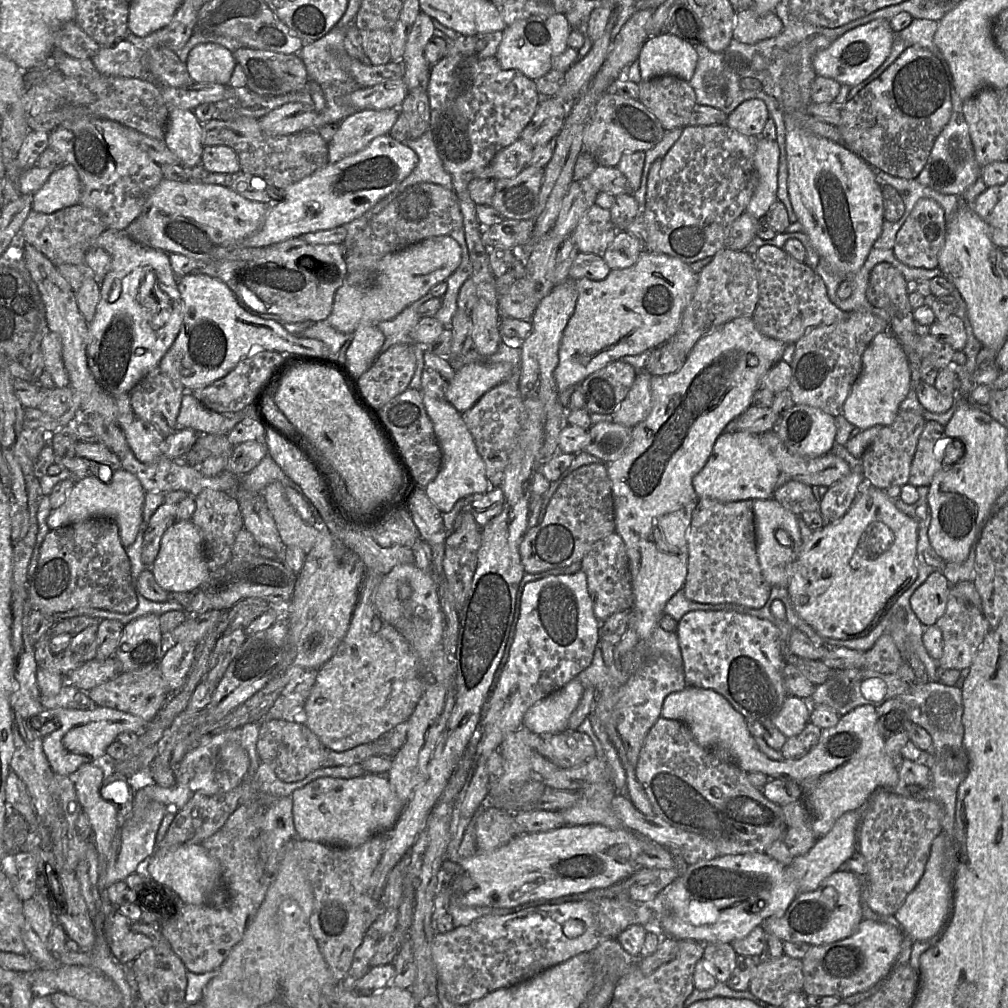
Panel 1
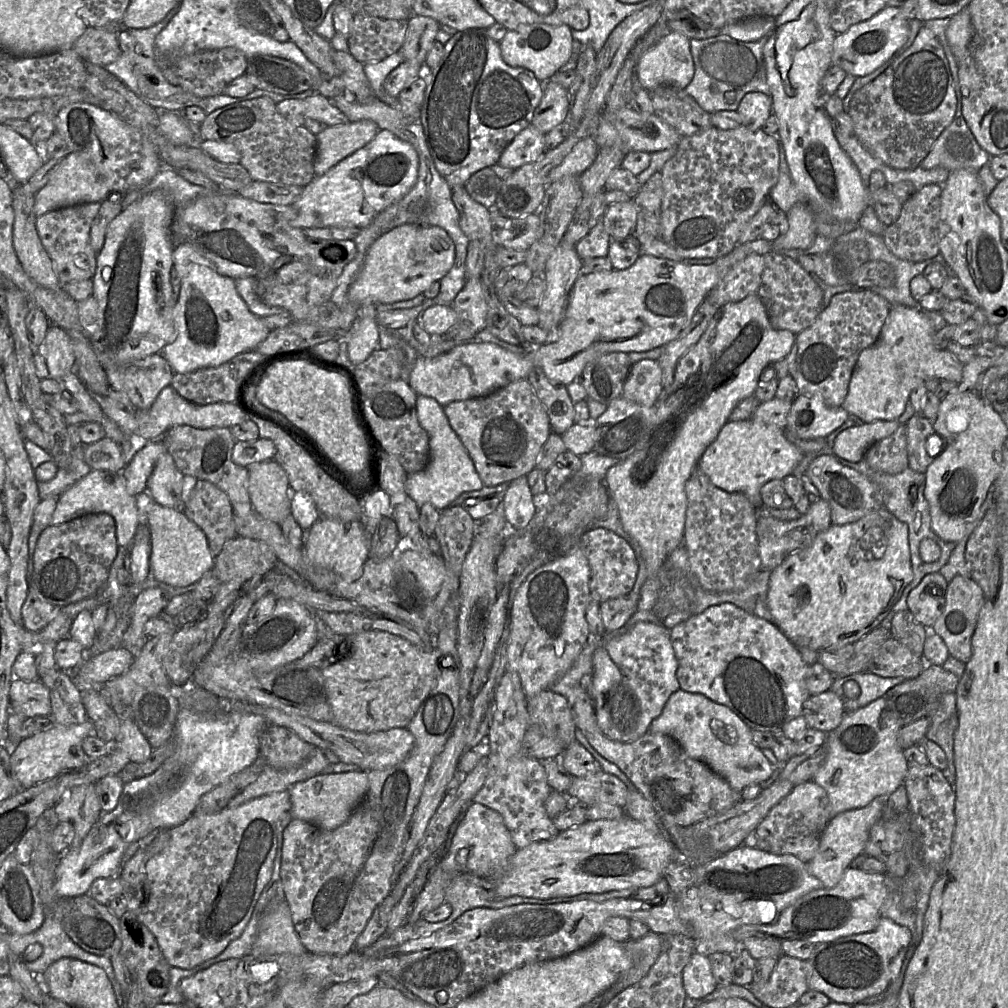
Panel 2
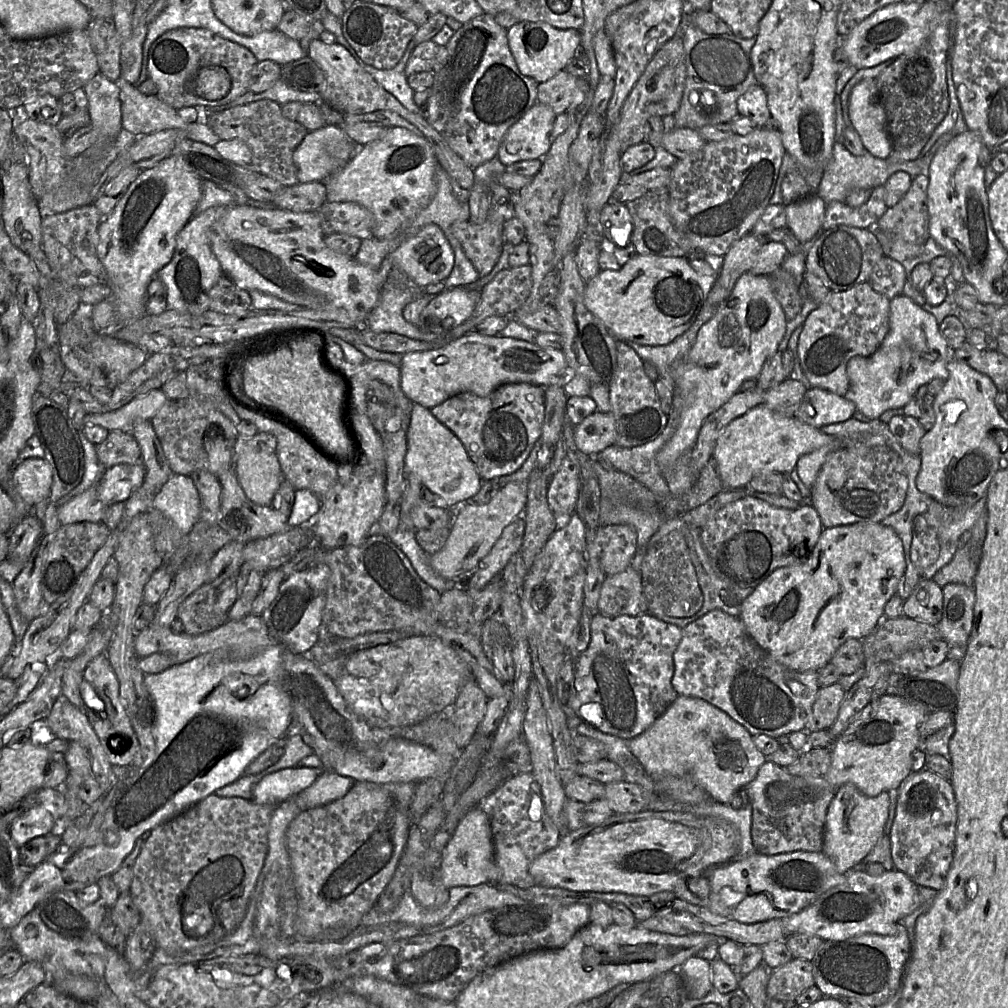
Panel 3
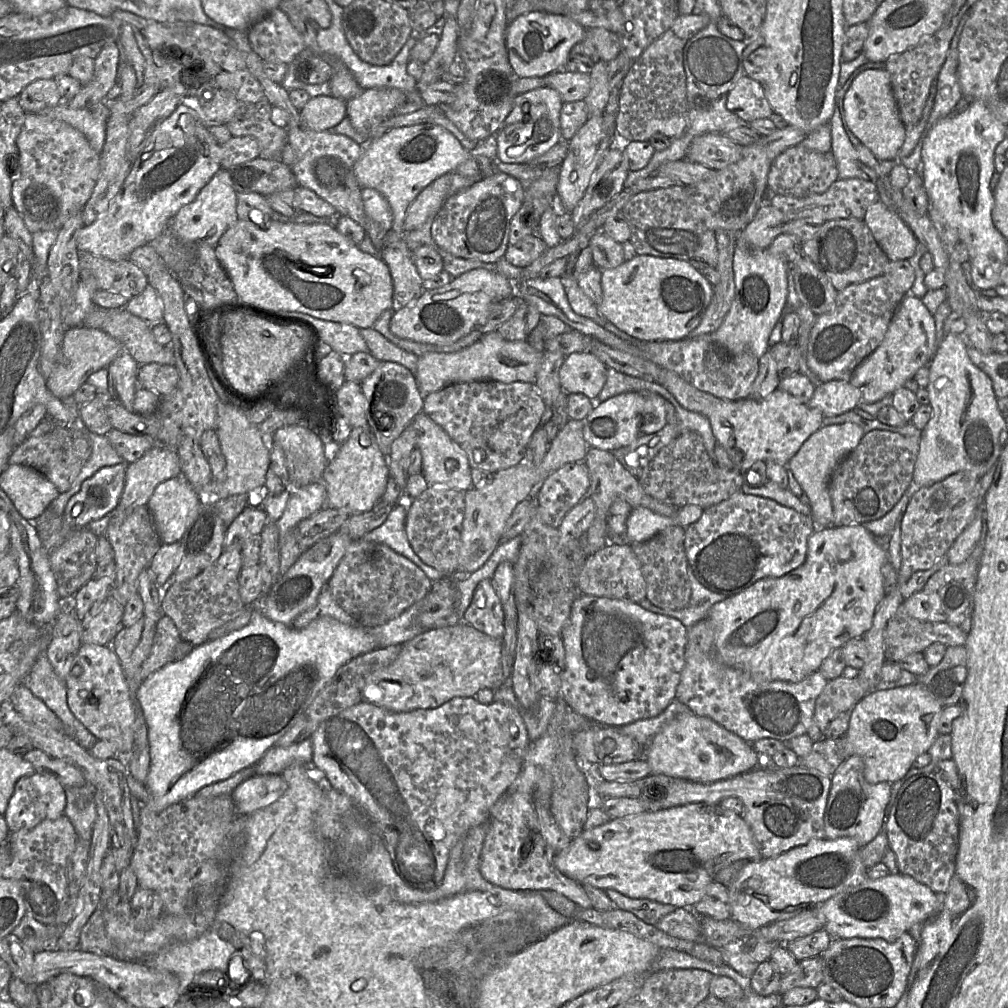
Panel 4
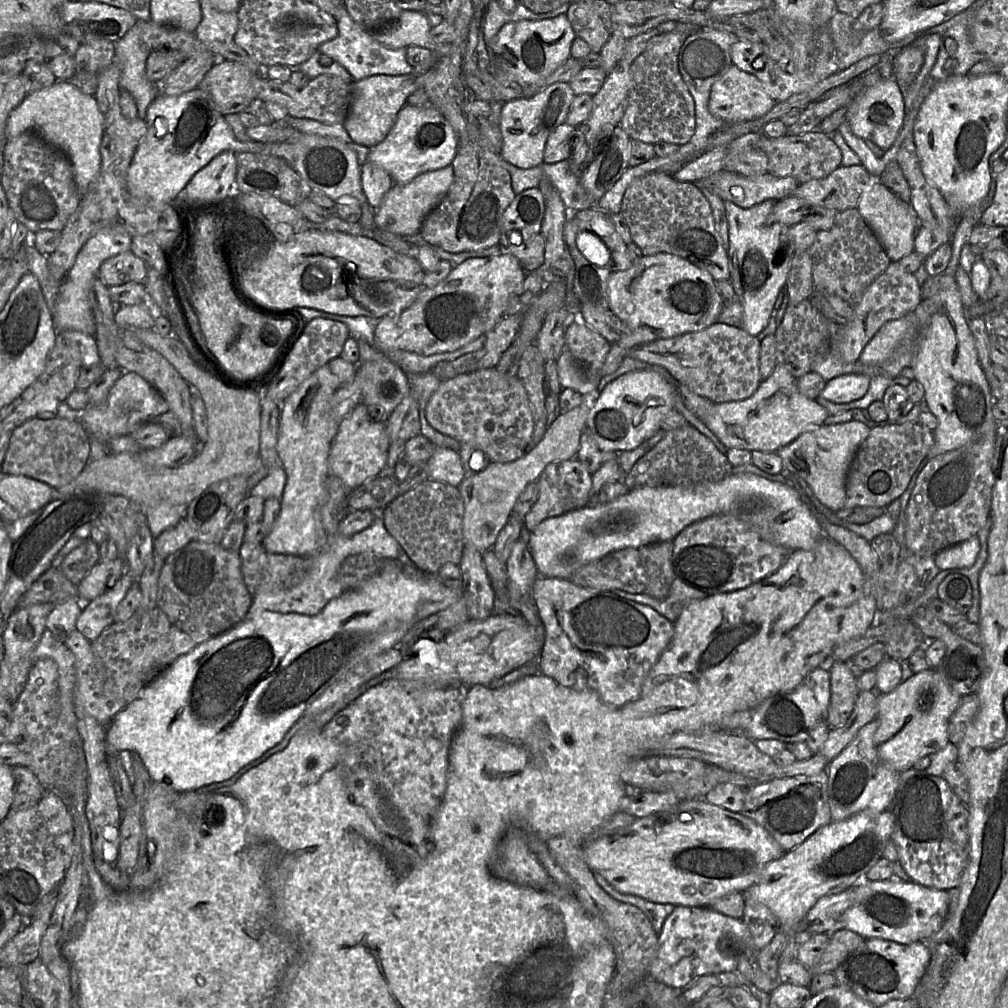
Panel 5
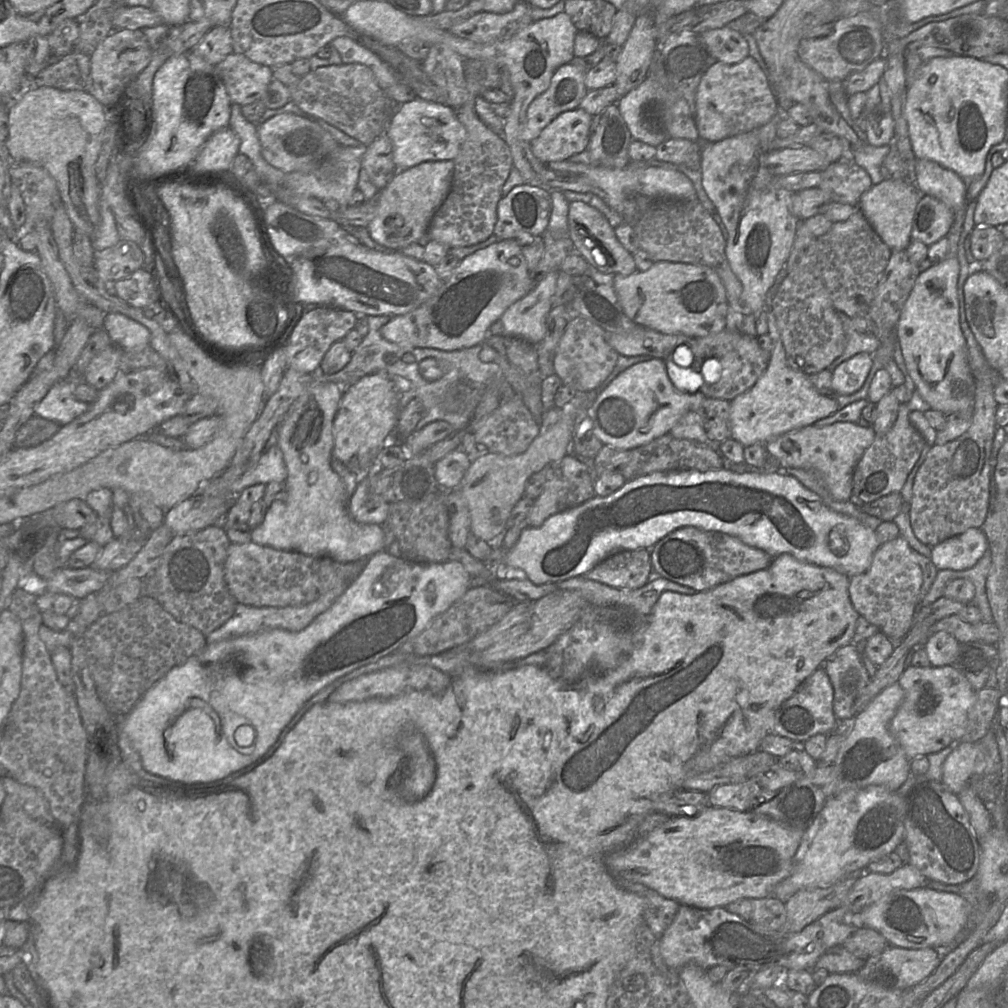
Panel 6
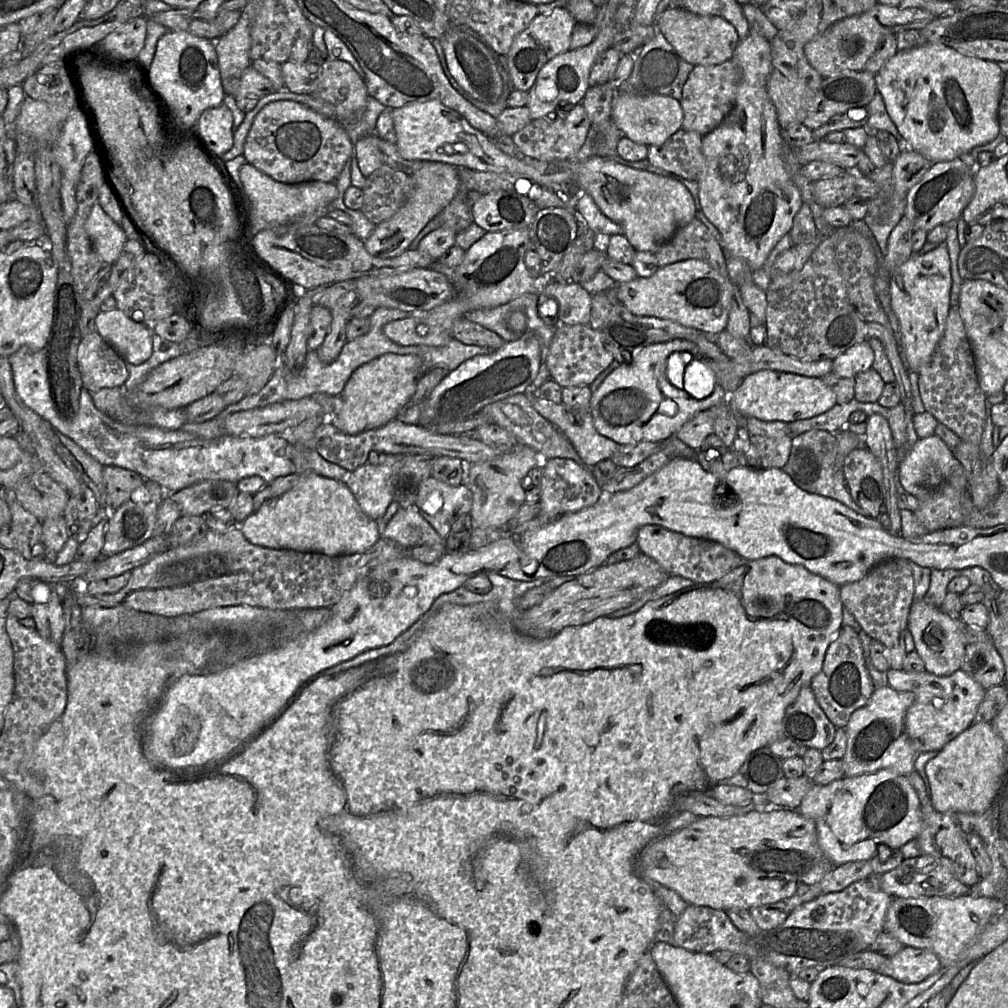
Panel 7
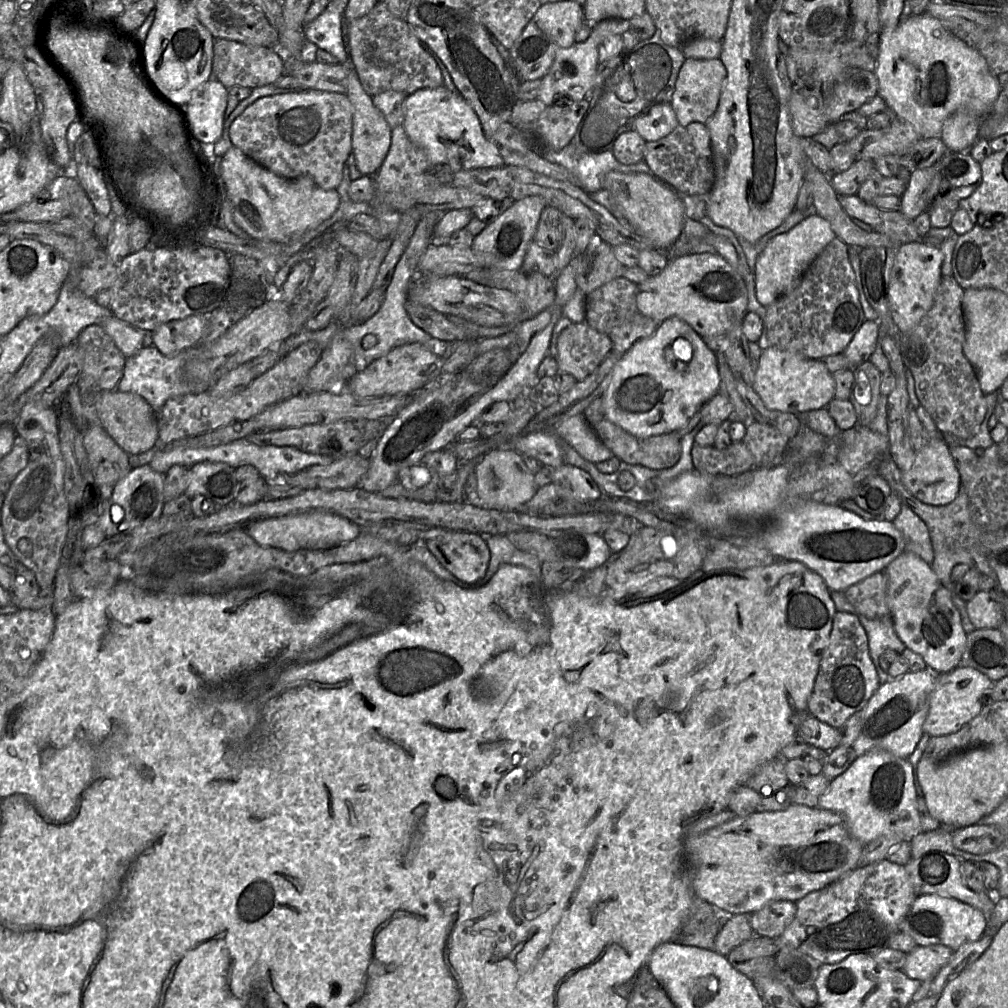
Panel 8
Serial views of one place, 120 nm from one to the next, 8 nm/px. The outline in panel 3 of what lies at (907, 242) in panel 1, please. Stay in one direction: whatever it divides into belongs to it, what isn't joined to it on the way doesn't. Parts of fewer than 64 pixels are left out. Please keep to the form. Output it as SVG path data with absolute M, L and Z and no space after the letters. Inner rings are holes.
M926 175L914 177L904 197L887 209L875 228L882 233L899 235L910 244L924 245L931 237L927 205L928 183Z

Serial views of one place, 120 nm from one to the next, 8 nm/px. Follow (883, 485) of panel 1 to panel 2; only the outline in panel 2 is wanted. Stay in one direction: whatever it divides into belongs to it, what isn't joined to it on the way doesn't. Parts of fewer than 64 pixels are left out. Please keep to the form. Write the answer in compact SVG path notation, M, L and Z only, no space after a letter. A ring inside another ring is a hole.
M900 423L892 435L874 443L863 459L871 469L892 475L909 467L906 425Z

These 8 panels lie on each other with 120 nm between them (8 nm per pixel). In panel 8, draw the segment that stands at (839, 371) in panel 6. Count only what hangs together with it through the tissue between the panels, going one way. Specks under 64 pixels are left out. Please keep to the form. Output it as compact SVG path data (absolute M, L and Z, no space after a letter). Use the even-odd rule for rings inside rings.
M866 319L844 350L844 355L850 362L850 368L855 368L870 360L876 347L879 334L879 322Z

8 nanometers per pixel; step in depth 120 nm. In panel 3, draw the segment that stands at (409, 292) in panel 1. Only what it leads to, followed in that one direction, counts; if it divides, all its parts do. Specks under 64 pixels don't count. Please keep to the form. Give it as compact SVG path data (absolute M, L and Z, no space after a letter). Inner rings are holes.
M428 224L404 240L390 254L390 259L406 273L415 286L424 289L429 284L444 281L450 275L454 266L454 251L442 229L436 224Z

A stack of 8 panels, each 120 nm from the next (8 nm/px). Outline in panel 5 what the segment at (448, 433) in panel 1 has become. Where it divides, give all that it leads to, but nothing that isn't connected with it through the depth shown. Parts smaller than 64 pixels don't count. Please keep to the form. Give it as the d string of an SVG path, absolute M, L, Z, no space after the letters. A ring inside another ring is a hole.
M436 447L427 460L429 480L459 487L466 471L459 452L442 447Z

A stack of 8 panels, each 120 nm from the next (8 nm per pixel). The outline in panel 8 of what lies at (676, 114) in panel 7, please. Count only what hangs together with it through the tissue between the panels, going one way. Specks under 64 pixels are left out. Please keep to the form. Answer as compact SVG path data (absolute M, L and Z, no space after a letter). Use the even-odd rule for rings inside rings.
M668 102L653 105L635 119L632 129L646 142L659 140L670 134L679 125L676 114Z

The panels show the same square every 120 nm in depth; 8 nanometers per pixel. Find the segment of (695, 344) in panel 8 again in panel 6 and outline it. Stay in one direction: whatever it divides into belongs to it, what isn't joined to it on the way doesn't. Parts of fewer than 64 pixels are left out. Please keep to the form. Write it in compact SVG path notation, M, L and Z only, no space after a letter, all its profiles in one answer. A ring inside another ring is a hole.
M657 357L635 363L619 372L596 396L588 409L592 433L602 443L618 450L633 450L670 432L689 411L696 411L706 397L702 392L688 393L670 379L665 360Z

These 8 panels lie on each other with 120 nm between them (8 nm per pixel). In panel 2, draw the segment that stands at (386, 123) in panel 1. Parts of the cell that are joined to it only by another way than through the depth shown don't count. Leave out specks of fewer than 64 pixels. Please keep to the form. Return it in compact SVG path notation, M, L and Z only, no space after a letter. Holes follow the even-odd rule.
M372 120L327 126L316 135L315 177L324 175L345 158L373 140L379 131Z

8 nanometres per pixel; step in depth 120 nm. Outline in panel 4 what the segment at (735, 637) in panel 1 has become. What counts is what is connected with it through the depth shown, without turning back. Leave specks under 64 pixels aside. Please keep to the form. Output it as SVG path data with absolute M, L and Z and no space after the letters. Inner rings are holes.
M707 618L687 628L684 659L675 699L696 715L712 719L748 743L774 738L787 744L794 737L808 735L816 700L829 682L820 671L797 683L752 679L721 660L714 627Z

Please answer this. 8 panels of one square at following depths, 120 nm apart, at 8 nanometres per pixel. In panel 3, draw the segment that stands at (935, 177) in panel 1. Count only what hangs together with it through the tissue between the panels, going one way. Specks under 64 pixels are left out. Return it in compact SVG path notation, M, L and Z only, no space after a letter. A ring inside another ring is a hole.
M947 57L946 61L946 79L949 93L949 109L943 119L943 121L937 126L935 131L932 133L927 143L924 145L920 152L920 157L928 152L935 142L943 135L950 135L952 138L963 133L968 128L966 126L963 113L960 107L960 102L957 98L957 92L954 85L953 75L952 75L952 57L950 57L950 62Z

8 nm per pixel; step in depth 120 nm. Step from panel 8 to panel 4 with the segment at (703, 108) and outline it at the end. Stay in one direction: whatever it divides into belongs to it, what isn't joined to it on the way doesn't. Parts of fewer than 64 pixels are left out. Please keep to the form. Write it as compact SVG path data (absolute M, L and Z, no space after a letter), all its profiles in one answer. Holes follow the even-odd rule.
M747 75L729 92L726 107L747 123L770 118L774 113L761 84Z

